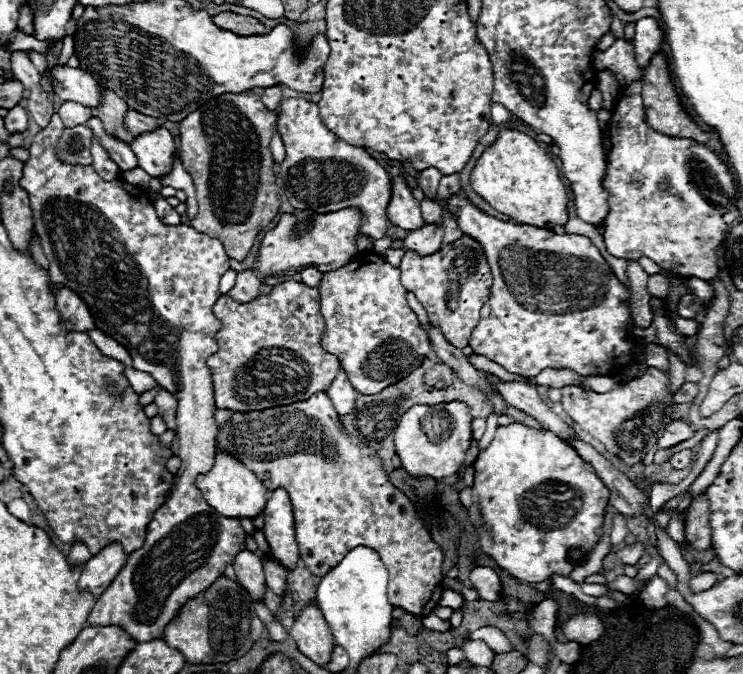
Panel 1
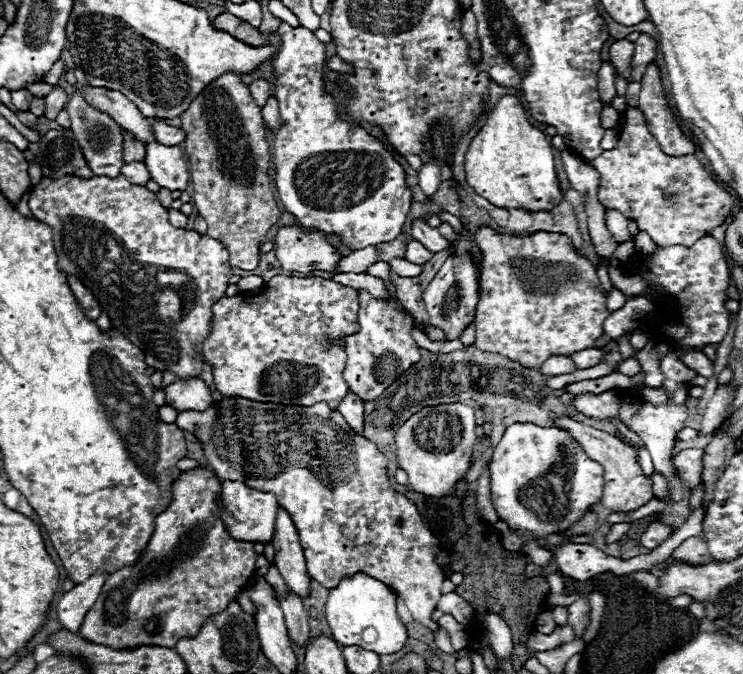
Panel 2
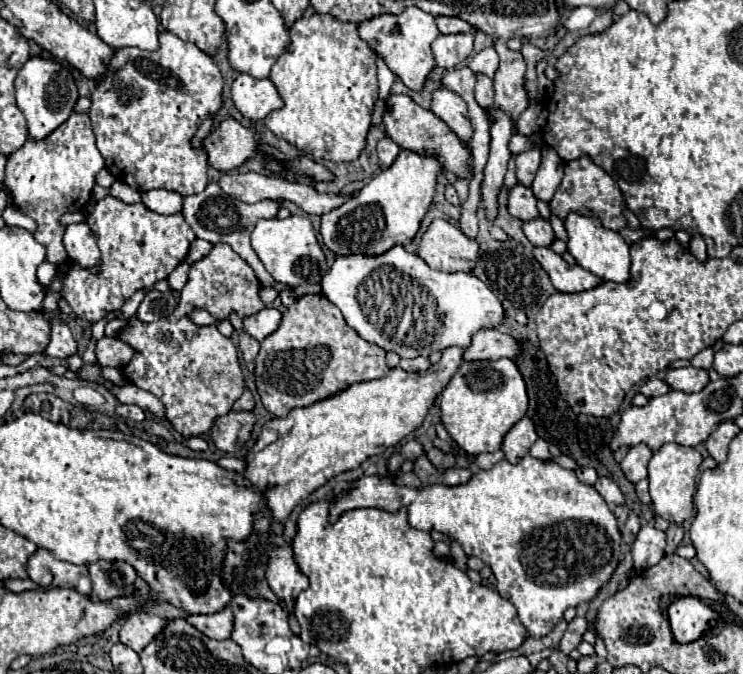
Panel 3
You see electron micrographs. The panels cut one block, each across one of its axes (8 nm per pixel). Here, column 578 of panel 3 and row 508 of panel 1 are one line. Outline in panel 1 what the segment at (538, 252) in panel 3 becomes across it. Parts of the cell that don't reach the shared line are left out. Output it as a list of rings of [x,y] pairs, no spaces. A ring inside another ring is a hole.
[[[278,488],[272,492],[264,512],[264,534],[274,558],[288,570],[294,570],[300,552],[294,534],[294,516],[288,492]]]

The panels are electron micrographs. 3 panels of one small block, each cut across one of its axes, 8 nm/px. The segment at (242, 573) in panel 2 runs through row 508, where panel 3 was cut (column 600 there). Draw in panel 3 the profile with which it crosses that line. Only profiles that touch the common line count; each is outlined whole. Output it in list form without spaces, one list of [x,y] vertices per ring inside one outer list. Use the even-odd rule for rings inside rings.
[[[580,156],[572,162],[566,164],[564,168],[564,178],[554,194],[554,198],[548,202],[550,212],[554,216],[558,216],[560,220],[564,220],[570,212],[582,214],[582,216],[592,216],[592,218],[600,218],[604,228],[620,232],[622,228],[626,228],[626,218],[624,218],[624,196],[620,186],[598,166],[592,162],[590,156]]]

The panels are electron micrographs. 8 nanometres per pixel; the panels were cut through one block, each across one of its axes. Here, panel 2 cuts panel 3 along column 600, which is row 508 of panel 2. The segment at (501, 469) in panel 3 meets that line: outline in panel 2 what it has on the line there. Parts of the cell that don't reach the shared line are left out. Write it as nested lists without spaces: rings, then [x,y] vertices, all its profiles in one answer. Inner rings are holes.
[[[514,422],[506,428],[502,440],[494,448],[490,462],[490,486],[492,486],[492,502],[500,520],[508,526],[530,532],[536,542],[548,538],[554,532],[562,532],[572,526],[576,520],[584,516],[584,512],[600,502],[604,484],[604,470],[600,464],[590,460],[582,446],[570,436],[570,432],[560,428],[542,428],[532,422]]]

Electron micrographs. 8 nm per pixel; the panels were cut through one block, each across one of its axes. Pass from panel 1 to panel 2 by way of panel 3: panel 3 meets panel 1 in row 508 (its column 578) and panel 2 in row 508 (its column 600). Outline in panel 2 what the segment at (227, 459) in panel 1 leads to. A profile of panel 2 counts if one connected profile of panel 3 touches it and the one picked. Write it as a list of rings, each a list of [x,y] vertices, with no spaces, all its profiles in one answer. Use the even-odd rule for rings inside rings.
[[[222,482],[222,520],[226,522],[230,536],[234,540],[246,540],[246,542],[272,542],[274,530],[276,530],[276,512],[280,508],[276,496],[272,492],[258,492],[254,488],[244,486],[242,482]]]

